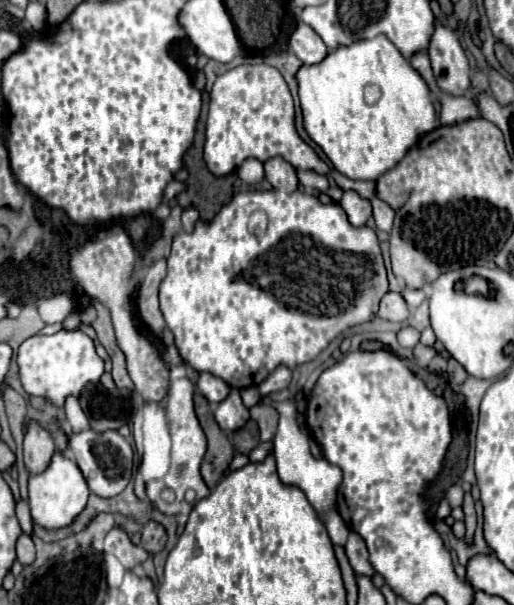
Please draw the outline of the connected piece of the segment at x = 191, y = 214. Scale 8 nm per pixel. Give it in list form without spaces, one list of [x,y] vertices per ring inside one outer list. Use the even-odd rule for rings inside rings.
[[[188,207],[188,209],[184,209],[182,211],[182,225],[184,225],[184,229],[186,231],[192,231],[192,227],[194,227],[194,223],[198,221],[198,209],[196,207]]]

